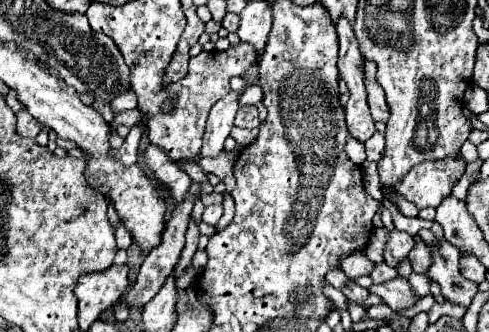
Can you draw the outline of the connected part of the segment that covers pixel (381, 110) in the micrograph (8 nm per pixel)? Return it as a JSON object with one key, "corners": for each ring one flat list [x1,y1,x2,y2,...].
{"corners":[[365,80,365,88,369,94,369,108,371,108,371,116,375,122,387,122,387,100,383,98,383,88,377,82,367,82]]}

